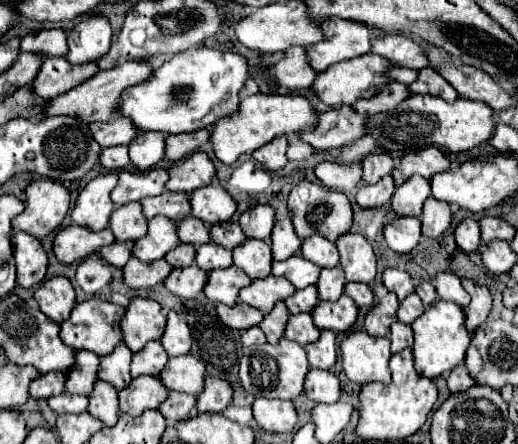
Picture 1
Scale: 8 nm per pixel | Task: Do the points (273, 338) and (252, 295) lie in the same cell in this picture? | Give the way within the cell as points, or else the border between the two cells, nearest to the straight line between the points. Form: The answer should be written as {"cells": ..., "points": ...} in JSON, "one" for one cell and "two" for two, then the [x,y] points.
{"cells":"two","points":[[264,314],[270,313],[273,310],[273,307],[276,306],[278,302],[285,302]]}

